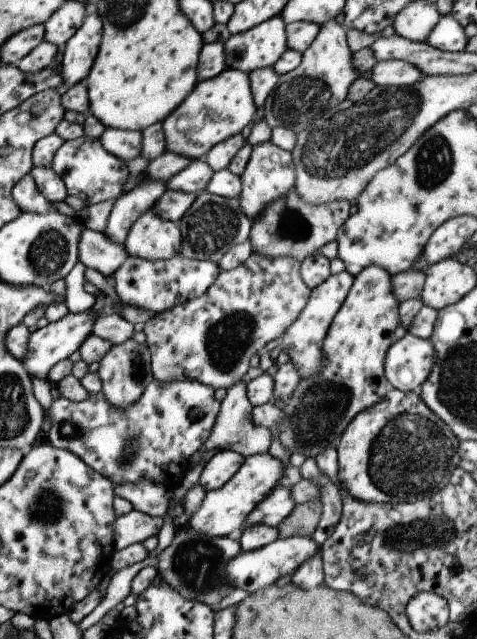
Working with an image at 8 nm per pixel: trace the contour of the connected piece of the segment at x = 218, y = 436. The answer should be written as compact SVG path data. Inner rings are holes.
M243 379L226 389L226 395L220 401L220 408L215 416L209 435L199 449L201 452L208 449L233 450L244 458L253 454L267 452L274 433L265 426L256 426L254 424L251 413L252 405L249 403L245 393L246 383L247 381Z

